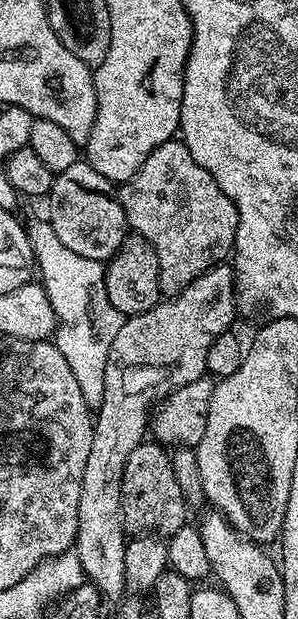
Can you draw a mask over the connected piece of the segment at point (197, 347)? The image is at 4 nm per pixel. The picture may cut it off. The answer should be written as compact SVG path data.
M224 262L215 264L209 270L205 270L193 282L189 282L189 286L185 286L185 290L178 292L176 296L160 299L159 303L153 305L149 310L145 310L136 316L128 316L124 319L121 330L117 332L117 336L113 338L112 345L109 346L108 357L105 361L105 378L104 378L104 397L97 411L93 416L95 429L93 430L93 442L89 445L89 458L85 462L85 474L81 474L81 502L79 503L79 517L77 518L77 534L75 535L75 543L73 550L77 554L77 558L81 562L81 570L84 577L90 583L95 585L100 596L108 601L115 602L124 595L125 592L125 550L127 549L128 537L125 535L123 527L123 511L121 510L121 478L125 474L125 462L129 462L129 454L133 454L133 450L137 450L139 444L144 443L145 437L149 432L149 421L153 415L152 409L156 407L169 393L175 392L181 386L189 386L193 382L204 379L207 372L207 359L209 358L209 346L213 346L213 342L225 333L232 331L231 323L237 320L237 309L235 307L235 269L230 263Z

